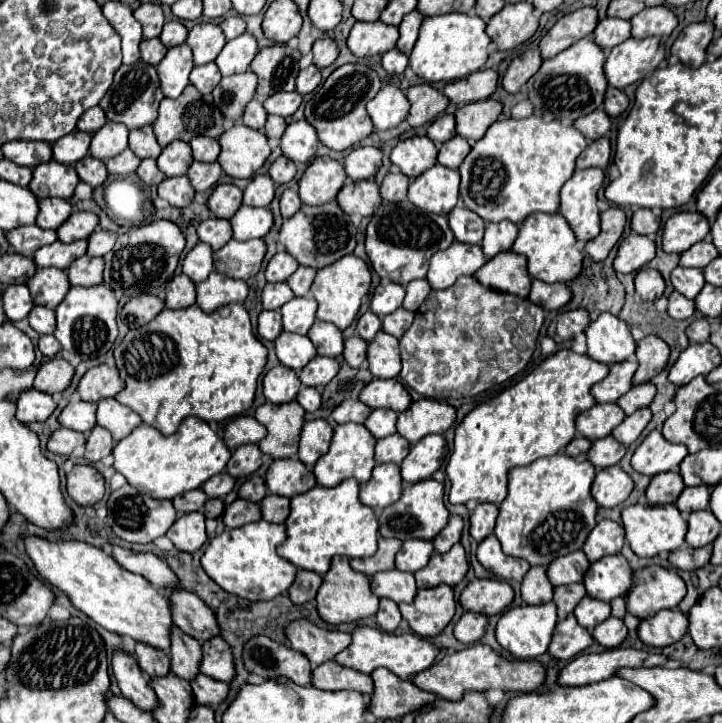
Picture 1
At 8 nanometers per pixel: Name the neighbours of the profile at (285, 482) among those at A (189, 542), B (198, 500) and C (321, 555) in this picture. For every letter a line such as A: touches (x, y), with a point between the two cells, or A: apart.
A: apart
B: apart
C: touches (302, 492)

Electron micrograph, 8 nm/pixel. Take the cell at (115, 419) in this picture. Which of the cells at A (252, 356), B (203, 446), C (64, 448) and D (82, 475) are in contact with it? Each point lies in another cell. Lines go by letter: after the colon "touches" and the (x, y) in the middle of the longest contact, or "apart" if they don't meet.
A: touches (129, 408)
B: touches (127, 434)
C: apart
D: apart

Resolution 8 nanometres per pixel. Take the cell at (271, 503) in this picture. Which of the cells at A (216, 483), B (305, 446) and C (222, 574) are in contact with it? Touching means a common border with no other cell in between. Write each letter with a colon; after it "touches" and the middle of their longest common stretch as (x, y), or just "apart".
A: apart
B: apart
C: touches (271, 522)

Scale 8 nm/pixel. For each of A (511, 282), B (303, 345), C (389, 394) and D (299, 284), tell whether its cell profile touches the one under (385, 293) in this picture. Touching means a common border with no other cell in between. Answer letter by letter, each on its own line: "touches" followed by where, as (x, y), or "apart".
A: apart
B: apart
C: apart
D: apart

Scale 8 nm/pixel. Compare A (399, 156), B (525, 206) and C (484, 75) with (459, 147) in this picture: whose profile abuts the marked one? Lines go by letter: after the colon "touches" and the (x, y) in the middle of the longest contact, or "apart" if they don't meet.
A: touches (437, 154)
B: touches (465, 156)
C: apart

